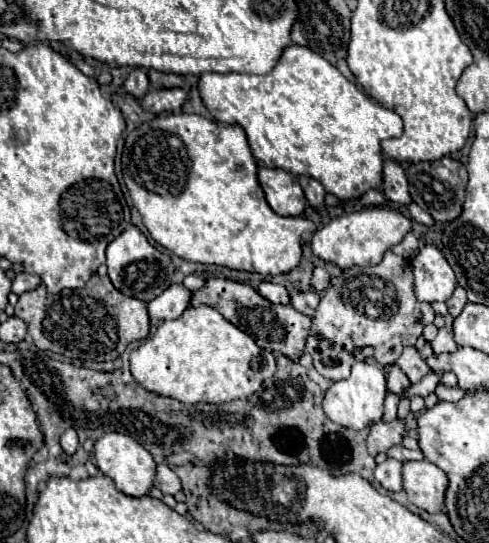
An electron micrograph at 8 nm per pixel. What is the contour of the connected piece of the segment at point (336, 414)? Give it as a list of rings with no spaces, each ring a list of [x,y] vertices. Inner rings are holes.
[[[361,361],[351,367],[351,375],[347,379],[333,381],[333,385],[327,389],[327,393],[323,397],[323,411],[333,423],[343,425],[347,429],[361,431],[381,419],[385,395],[387,395],[387,387],[385,387],[383,371],[375,365]]]

